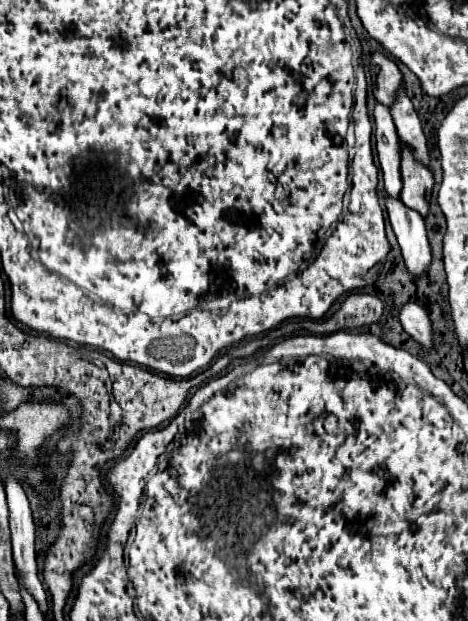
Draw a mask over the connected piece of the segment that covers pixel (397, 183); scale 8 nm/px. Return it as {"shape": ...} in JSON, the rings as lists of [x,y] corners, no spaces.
{"shape":[[[380,103],[374,105],[374,125],[376,125],[376,151],[384,175],[384,189],[388,191],[388,195],[398,197],[402,189],[400,141],[390,117],[390,109],[386,105]]]}

